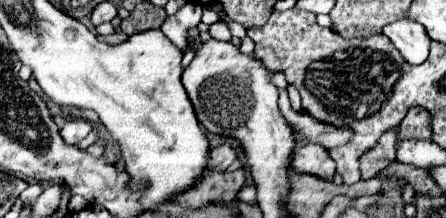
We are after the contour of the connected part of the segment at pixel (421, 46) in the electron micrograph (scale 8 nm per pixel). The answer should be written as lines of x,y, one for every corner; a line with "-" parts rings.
396,20
384,26
382,32
394,42
394,46
410,64
422,64
428,58
430,40
422,24
416,24
416,20

